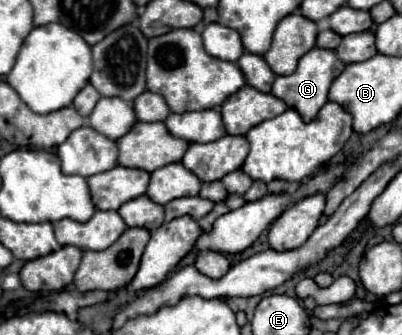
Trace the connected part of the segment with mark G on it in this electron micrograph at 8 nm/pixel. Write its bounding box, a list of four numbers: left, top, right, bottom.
[272,47,346,121]

